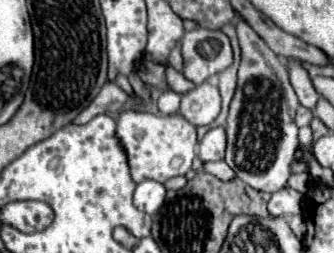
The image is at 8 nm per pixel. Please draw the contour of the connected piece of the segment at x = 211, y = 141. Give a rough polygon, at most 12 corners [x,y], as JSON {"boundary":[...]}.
{"boundary":[[214,127],[200,141],[202,163],[222,161],[224,127]]}

